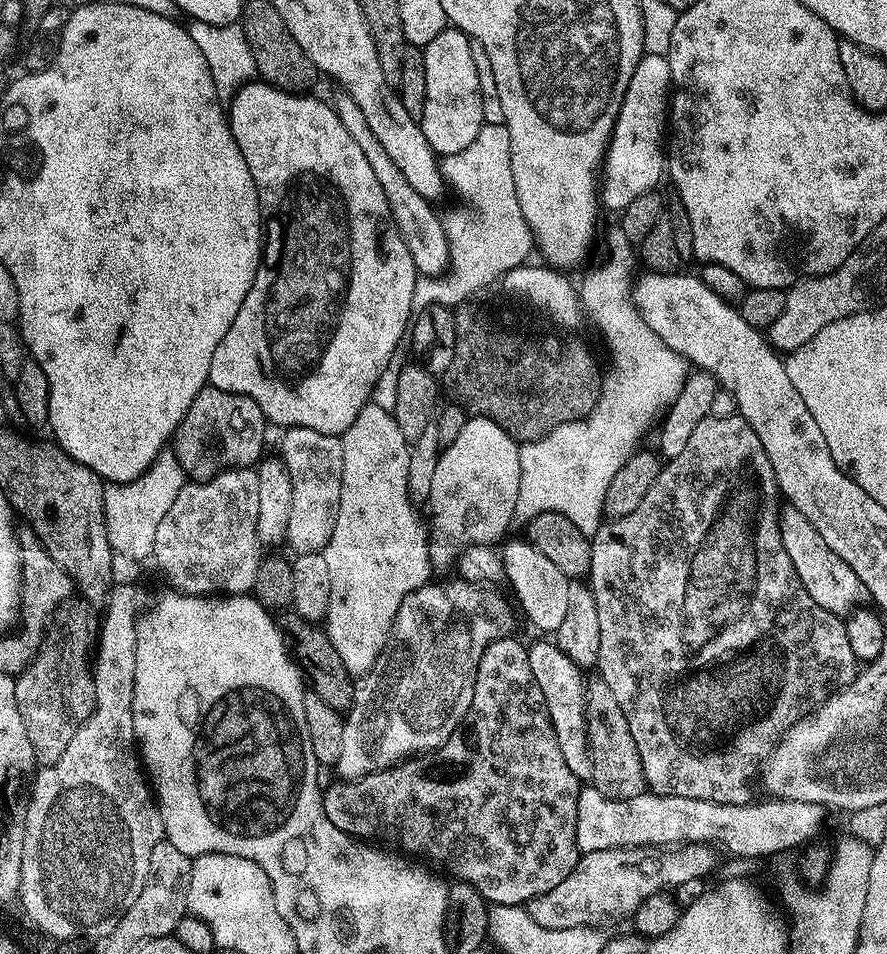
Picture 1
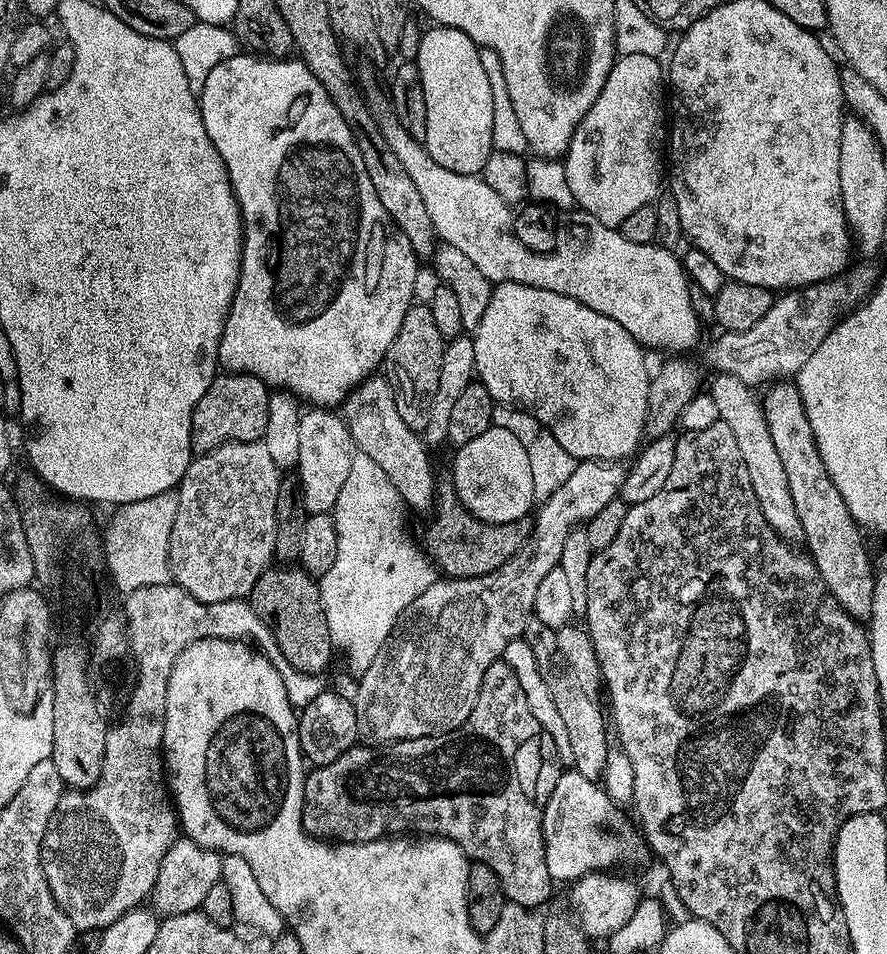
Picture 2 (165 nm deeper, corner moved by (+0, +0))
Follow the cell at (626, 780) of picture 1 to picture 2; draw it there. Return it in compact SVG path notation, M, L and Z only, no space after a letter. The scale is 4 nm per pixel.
M533 618L525 626L522 638L528 643L530 650L534 650L534 662L538 662L538 674L542 674L542 682L546 682L546 690L550 690L550 698L554 698L554 706L558 709L558 714L566 726L566 734L570 738L570 747L574 753L574 762L571 767L586 778L599 781L603 777L604 767L610 755L610 747L608 748L610 724L606 719L605 705L604 708L600 705L600 692L602 696L600 661L596 659L596 651L587 631L583 627L576 627L551 628Z

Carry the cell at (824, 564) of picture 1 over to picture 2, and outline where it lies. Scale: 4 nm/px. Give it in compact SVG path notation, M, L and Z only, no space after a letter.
M727 374L715 378L717 380L710 388L710 395L714 398L714 406L718 406L719 423L728 424L730 430L734 430L742 462L746 462L746 474L750 474L750 486L754 486L754 498L758 498L758 506L762 506L766 522L770 522L770 526L782 539L789 542L803 541L802 522L798 518L798 509L794 507L794 497L790 494L782 458L778 458L774 438L770 438L770 430L766 426L763 403L752 393L755 391L738 378Z

